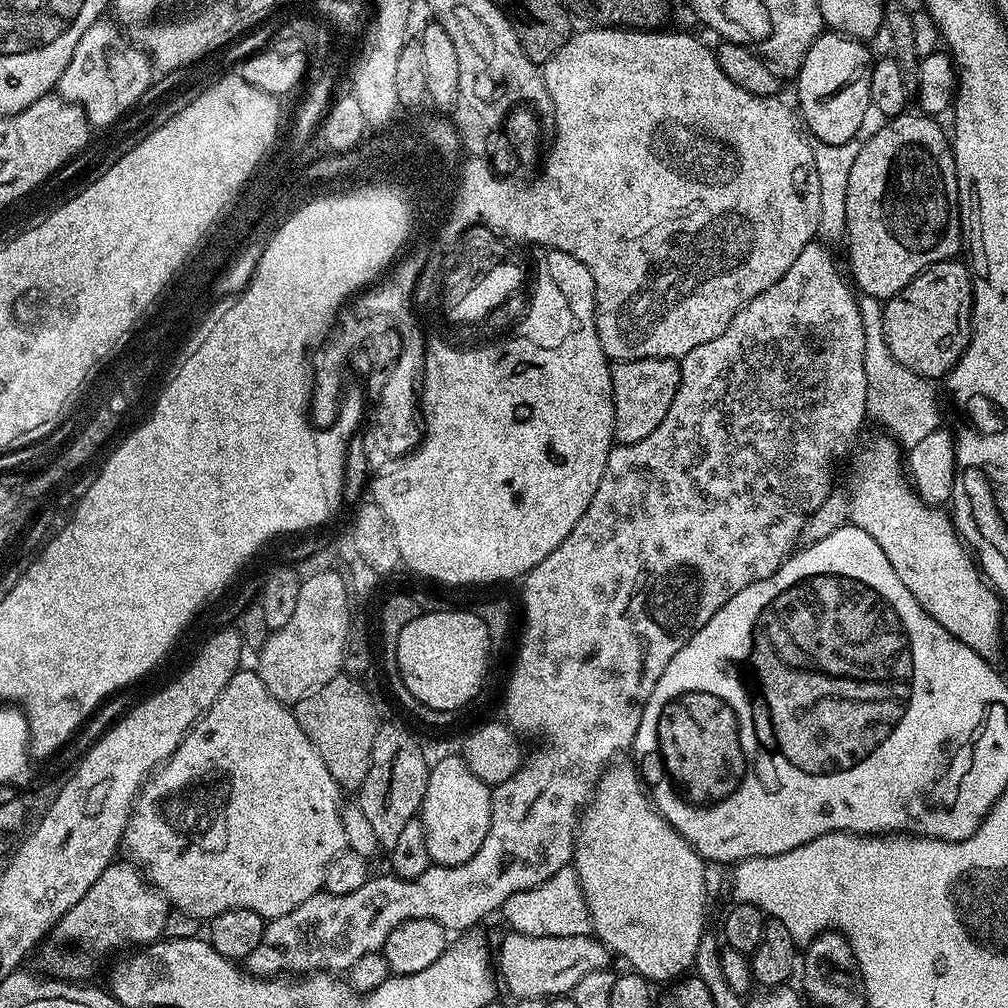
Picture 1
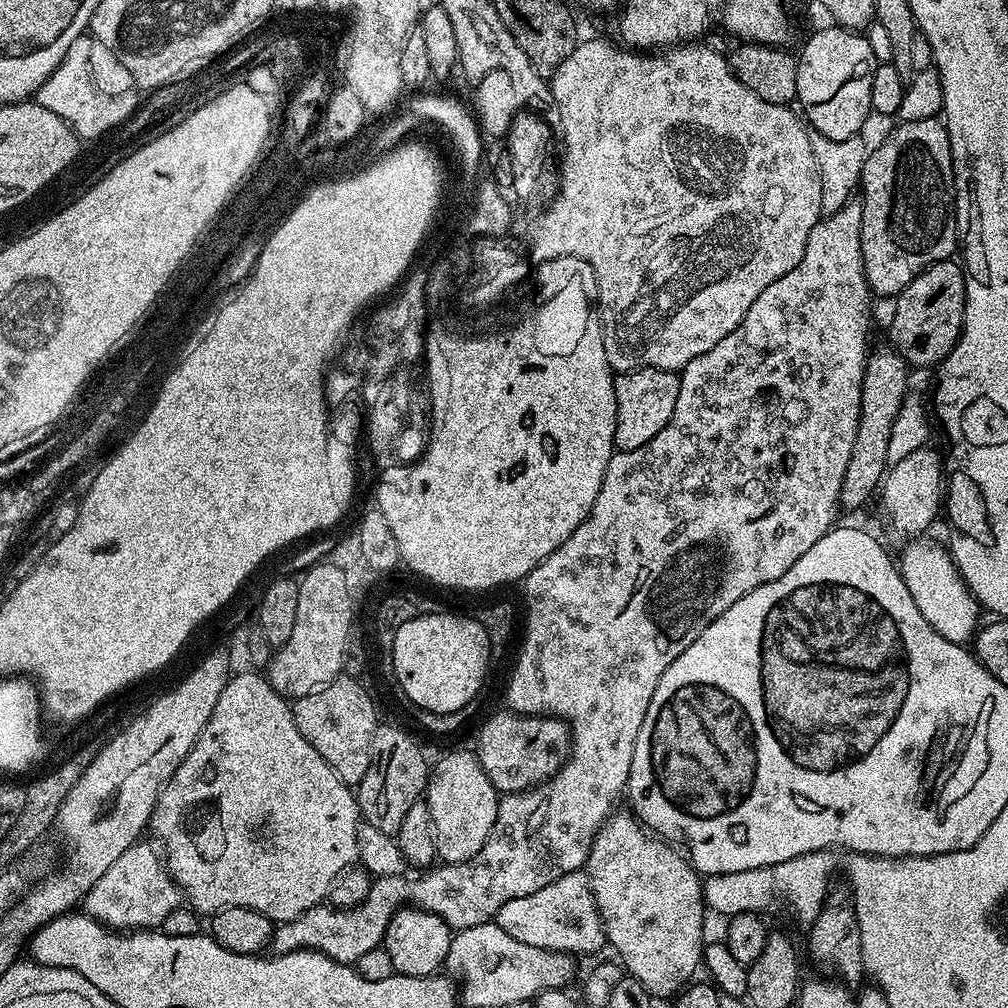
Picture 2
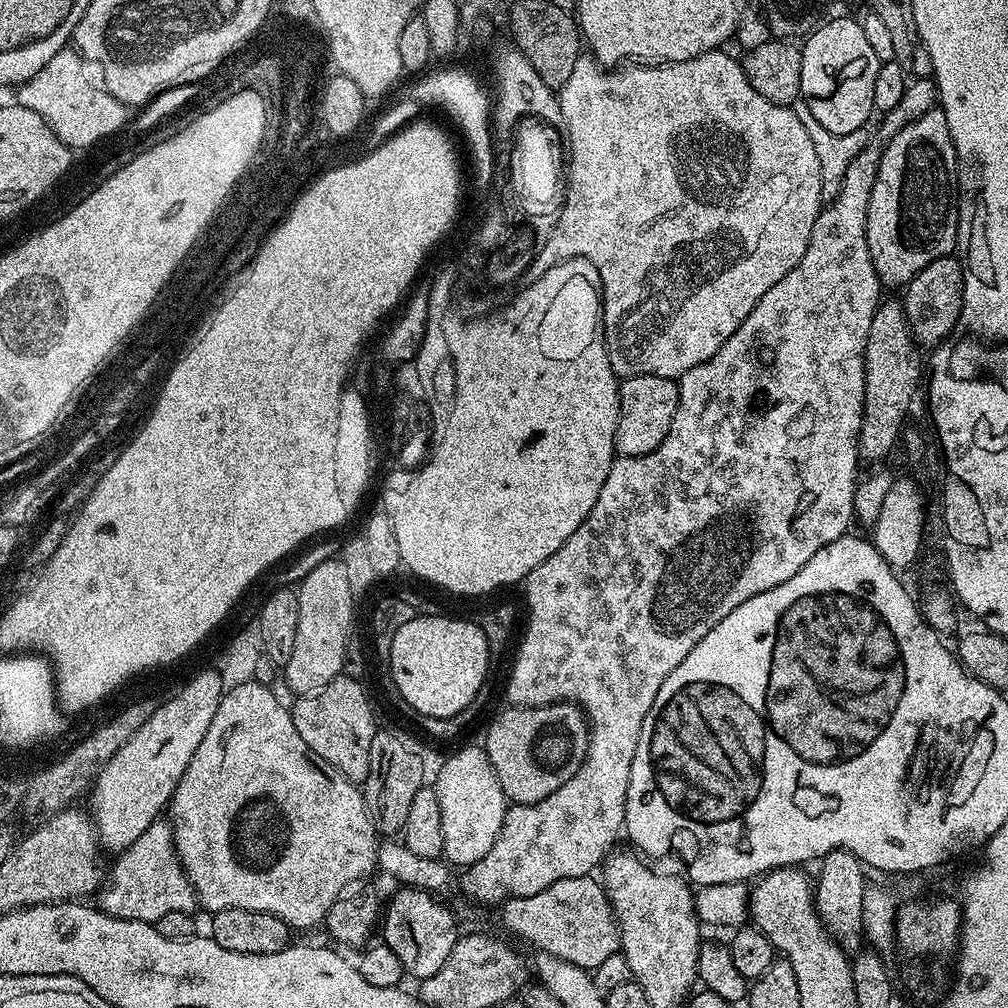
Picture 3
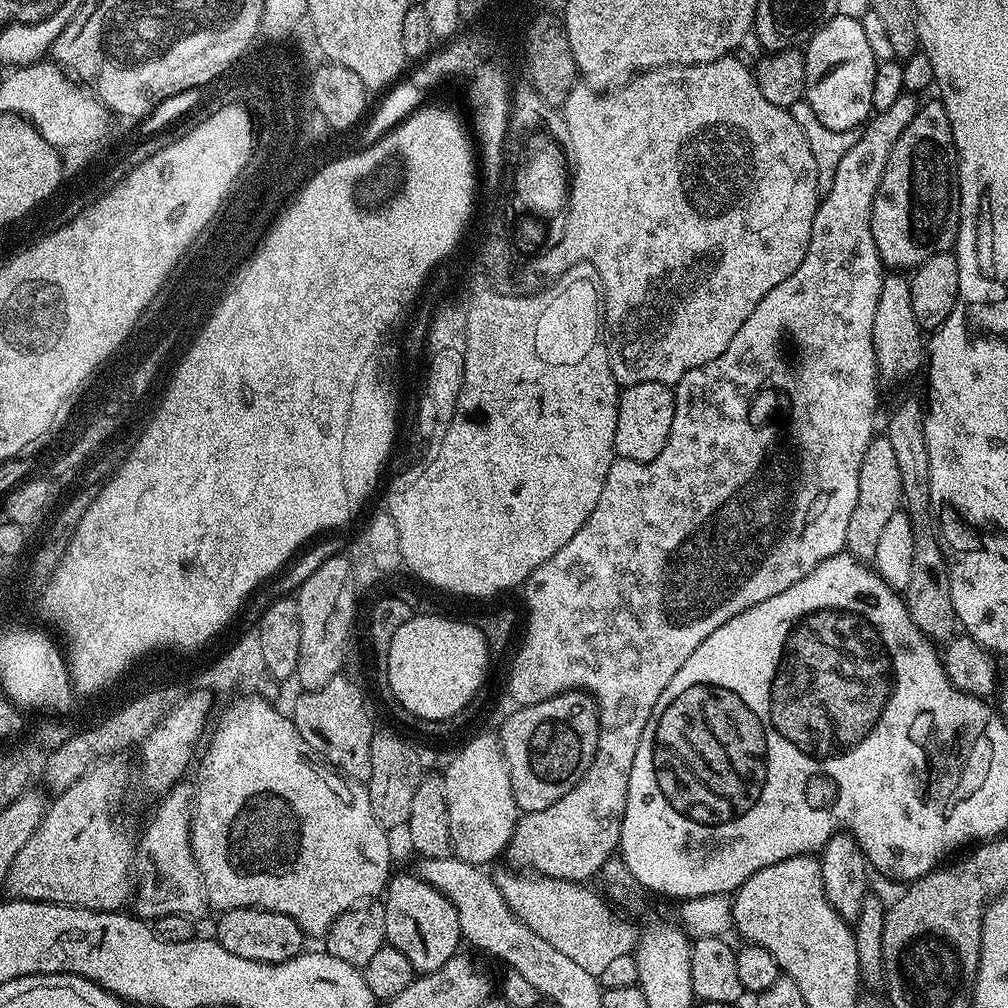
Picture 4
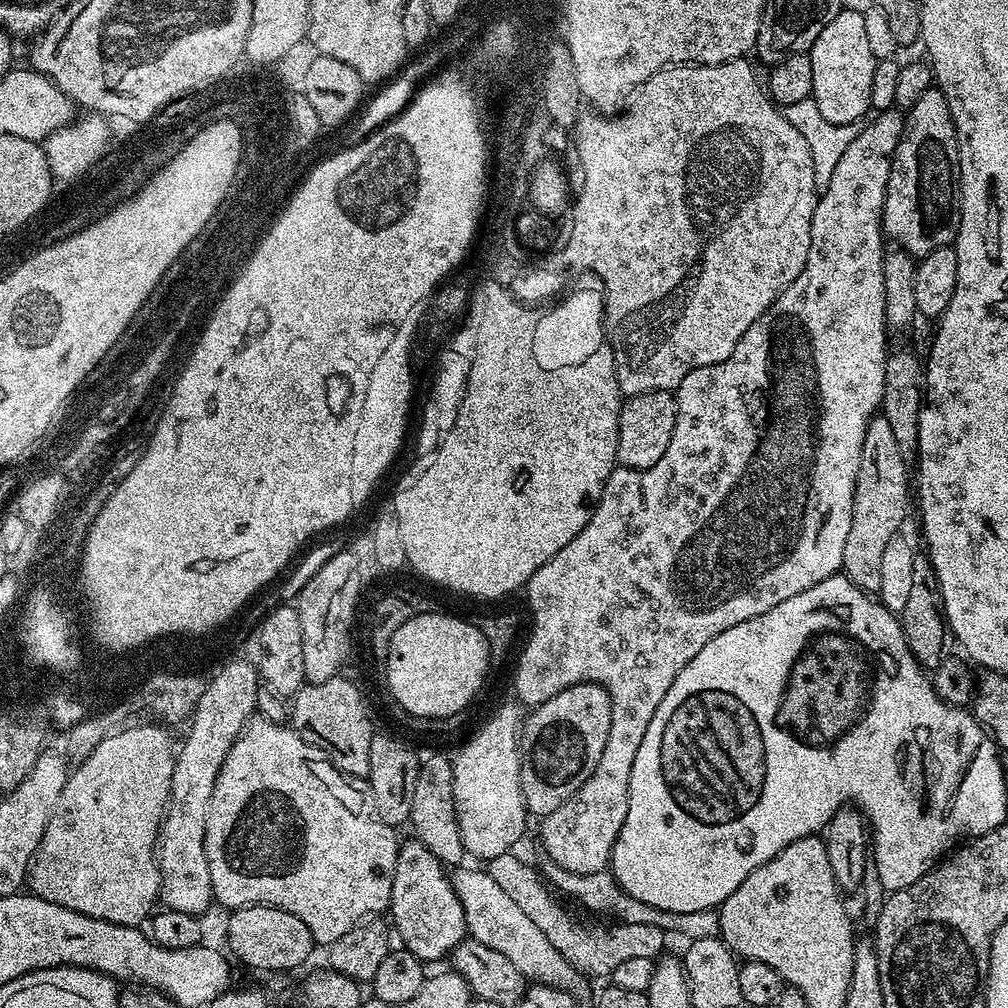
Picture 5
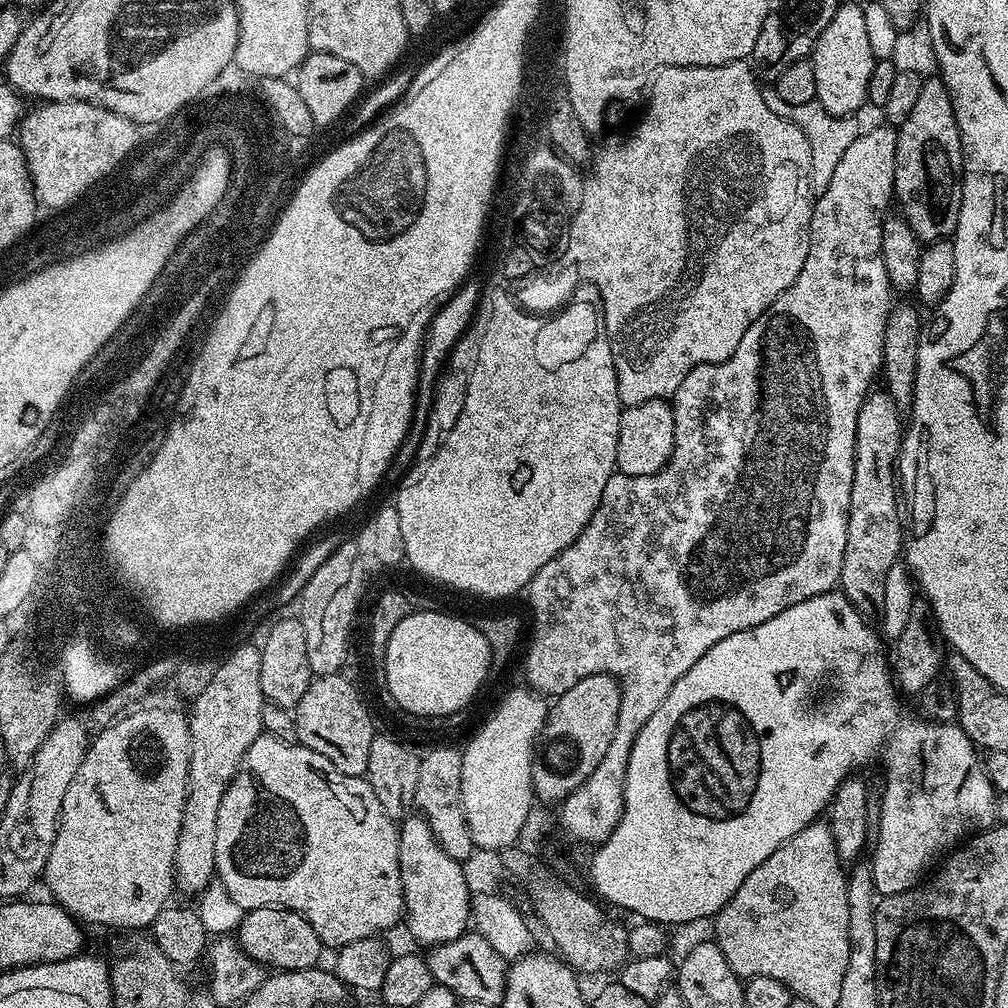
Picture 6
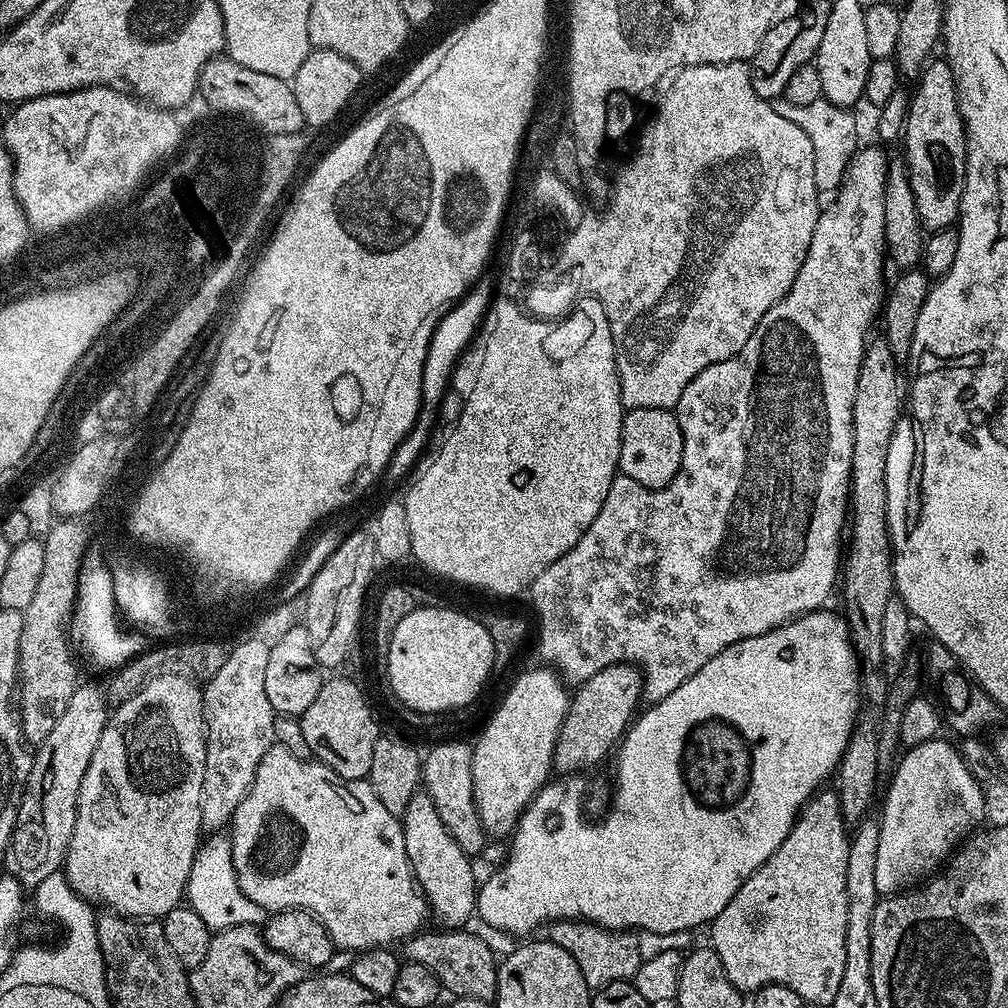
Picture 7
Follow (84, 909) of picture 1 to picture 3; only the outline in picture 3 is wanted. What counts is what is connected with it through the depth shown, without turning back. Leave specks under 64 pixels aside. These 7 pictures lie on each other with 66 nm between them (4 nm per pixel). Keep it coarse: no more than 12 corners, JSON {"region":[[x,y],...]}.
{"region":[[167,819],[119,853],[101,912],[155,924],[196,892]]}

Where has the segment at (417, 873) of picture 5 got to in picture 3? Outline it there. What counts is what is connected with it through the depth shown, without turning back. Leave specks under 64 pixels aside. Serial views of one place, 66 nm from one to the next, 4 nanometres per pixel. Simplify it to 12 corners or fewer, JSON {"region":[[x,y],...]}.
{"region":[[401,887],[382,943],[417,981],[442,970],[456,920],[433,893]]}

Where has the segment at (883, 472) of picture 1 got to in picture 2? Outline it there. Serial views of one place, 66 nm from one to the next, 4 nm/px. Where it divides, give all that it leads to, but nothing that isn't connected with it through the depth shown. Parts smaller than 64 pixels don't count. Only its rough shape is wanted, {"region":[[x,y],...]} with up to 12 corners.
{"region":[[905,546],[900,576],[922,618],[967,645],[981,606],[953,553]]}

